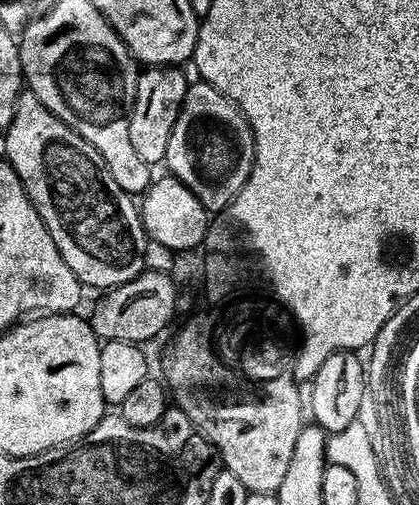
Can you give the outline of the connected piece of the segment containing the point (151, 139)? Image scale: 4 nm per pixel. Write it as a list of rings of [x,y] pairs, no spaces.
[[[150,67],[138,74],[134,106],[130,112],[130,138],[140,159],[151,167],[161,166],[166,159],[168,139],[172,139],[172,127],[176,127],[188,88],[188,80],[182,72],[178,67]]]

